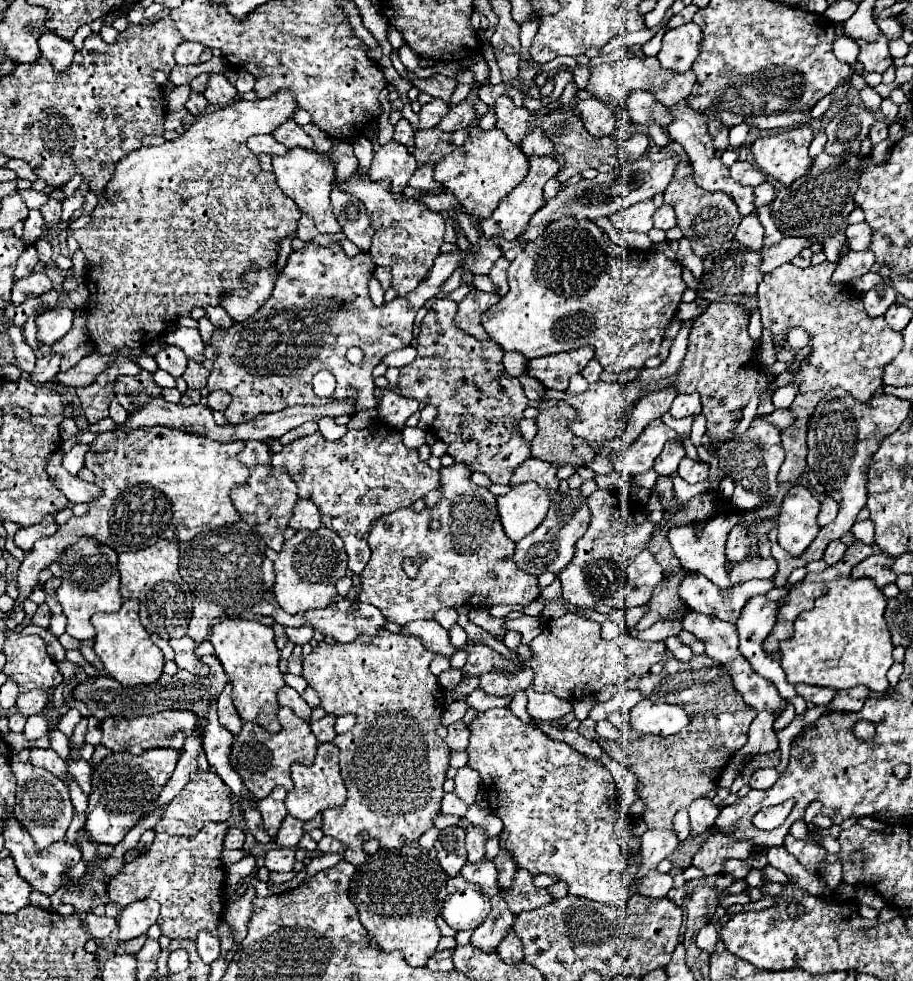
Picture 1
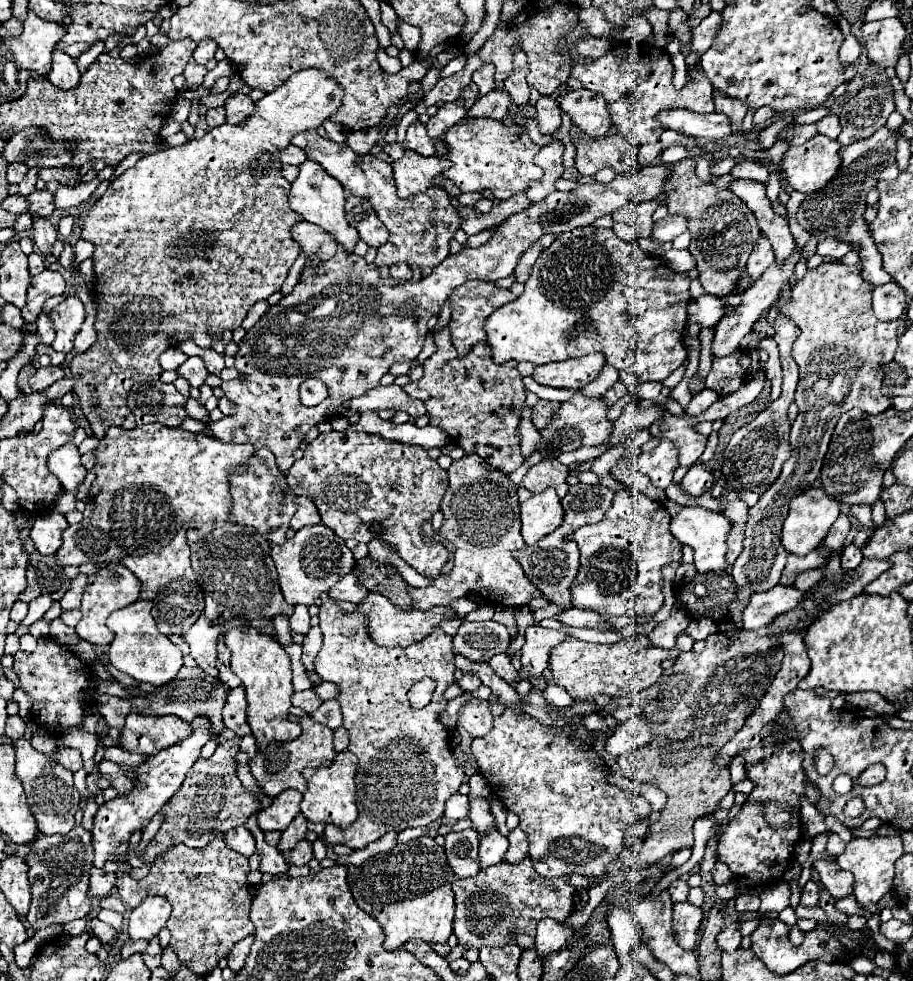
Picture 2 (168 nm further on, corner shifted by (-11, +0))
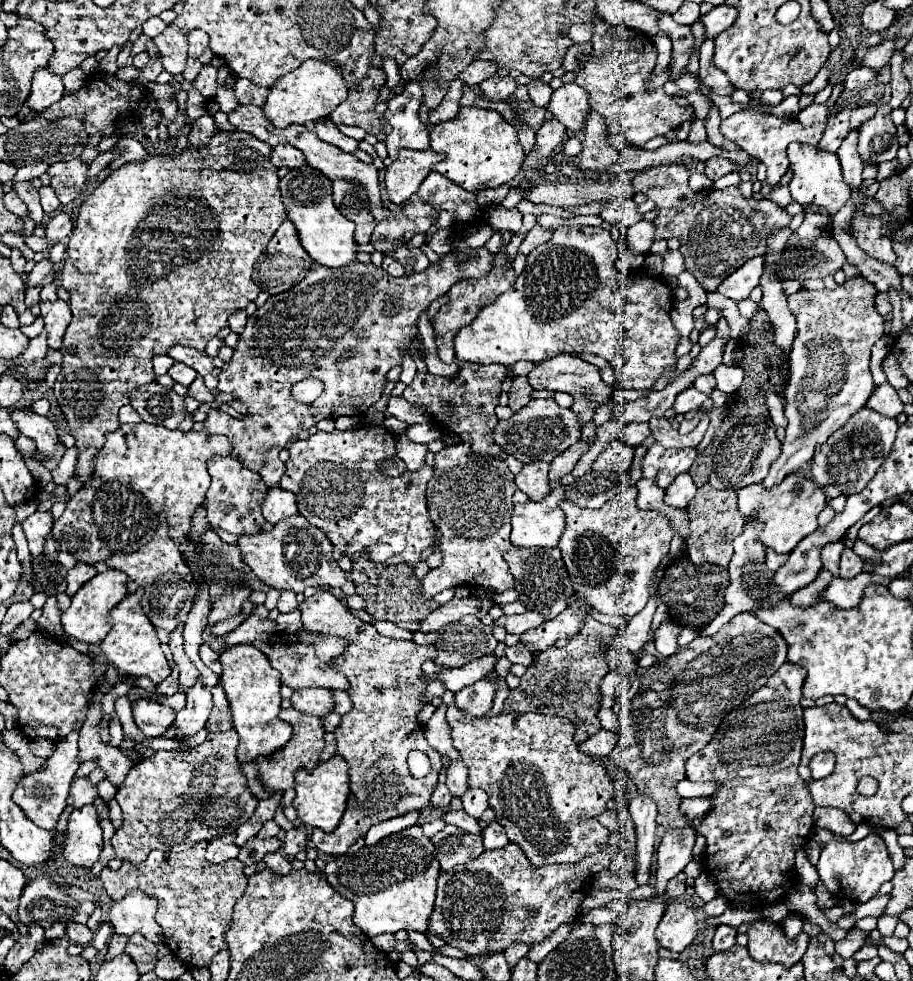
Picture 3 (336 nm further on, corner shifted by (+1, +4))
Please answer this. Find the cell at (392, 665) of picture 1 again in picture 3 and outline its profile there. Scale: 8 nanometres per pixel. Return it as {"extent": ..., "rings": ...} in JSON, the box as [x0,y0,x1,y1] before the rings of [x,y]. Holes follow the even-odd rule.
{"extent":[301,590,443,856],"rings":[[[319,590],[311,598],[305,598],[301,614],[303,628],[309,636],[347,640],[345,652],[331,660],[331,668],[347,676],[349,688],[345,692],[353,702],[353,708],[341,716],[341,724],[335,730],[337,754],[341,754],[349,764],[351,794],[339,826],[329,834],[323,830],[313,830],[311,834],[311,842],[317,850],[339,856],[363,838],[373,824],[429,808],[443,762],[441,754],[427,744],[423,726],[417,722],[417,712],[423,706],[423,694],[429,682],[423,678],[421,664],[425,660],[435,660],[437,648],[421,646],[413,640],[393,640],[379,634],[373,624],[351,614],[351,610],[327,590]],[[413,750],[425,752],[431,760],[431,772],[423,778],[415,778],[409,772],[407,756]]]}

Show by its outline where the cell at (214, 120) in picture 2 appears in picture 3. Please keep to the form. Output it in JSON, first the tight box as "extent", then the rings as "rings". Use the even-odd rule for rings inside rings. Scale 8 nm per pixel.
{"extent":[189,114,215,148],"rings":[[[203,114],[201,118],[193,120],[191,122],[191,134],[189,134],[189,144],[199,148],[203,144],[207,144],[207,140],[213,136],[215,132],[215,120],[213,120],[213,114]]]}

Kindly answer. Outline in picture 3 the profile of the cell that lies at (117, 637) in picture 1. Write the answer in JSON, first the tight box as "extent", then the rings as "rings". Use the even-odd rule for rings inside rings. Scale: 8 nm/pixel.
{"extent":[101,594,171,684],"rings":[[[129,594],[125,600],[121,600],[113,610],[111,610],[111,630],[101,642],[101,652],[109,660],[113,668],[117,668],[121,674],[127,676],[147,676],[151,678],[153,684],[159,684],[171,674],[171,666],[161,652],[161,642],[155,634],[155,626],[147,620],[147,616],[141,612],[139,606],[141,596]]]}

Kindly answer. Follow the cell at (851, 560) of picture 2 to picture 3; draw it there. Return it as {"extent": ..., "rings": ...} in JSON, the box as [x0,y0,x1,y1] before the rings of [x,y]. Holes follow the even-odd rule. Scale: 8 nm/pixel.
{"extent":[839,548,863,578],"rings":[[[845,548],[843,554],[841,554],[841,566],[839,566],[839,576],[841,578],[853,578],[861,572],[863,568],[863,560],[851,550],[851,548]]]}

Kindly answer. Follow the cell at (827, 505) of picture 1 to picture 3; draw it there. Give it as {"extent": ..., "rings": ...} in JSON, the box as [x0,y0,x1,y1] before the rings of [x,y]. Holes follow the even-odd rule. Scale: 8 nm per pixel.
{"extent":[821,542,843,576],"rings":[[[831,542],[831,544],[825,544],[821,548],[821,560],[823,560],[823,566],[833,572],[835,576],[839,574],[839,556],[843,552],[843,544],[841,542]]]}

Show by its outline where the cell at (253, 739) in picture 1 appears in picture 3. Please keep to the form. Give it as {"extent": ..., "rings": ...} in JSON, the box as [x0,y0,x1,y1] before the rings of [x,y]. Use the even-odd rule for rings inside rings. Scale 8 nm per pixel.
{"extent":[255,708,325,792],"rings":[[[287,708],[287,710],[279,712],[279,718],[293,724],[291,740],[283,748],[279,748],[275,754],[259,756],[255,760],[255,766],[259,770],[259,782],[267,792],[273,792],[273,790],[283,790],[285,792],[285,790],[293,788],[295,786],[293,772],[297,768],[315,768],[319,764],[319,754],[323,750],[325,730],[323,730],[323,720],[319,716],[307,716],[303,712],[295,712],[293,708]]]}

